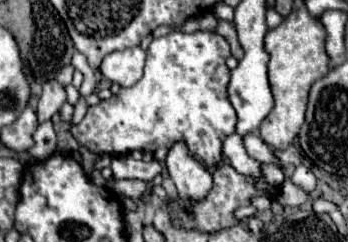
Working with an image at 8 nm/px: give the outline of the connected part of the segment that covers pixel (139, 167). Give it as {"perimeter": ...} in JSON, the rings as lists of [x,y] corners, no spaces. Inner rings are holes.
{"perimeter":[[[119,155],[111,159],[111,169],[117,179],[143,179],[149,181],[161,173],[161,165],[153,159],[149,163],[135,161],[131,155]]]}

